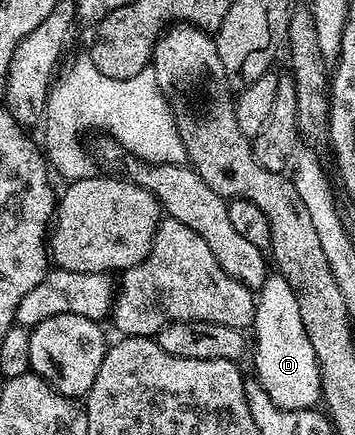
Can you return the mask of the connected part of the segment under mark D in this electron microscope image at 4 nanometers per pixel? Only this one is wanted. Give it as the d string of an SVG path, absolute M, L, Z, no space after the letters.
M278 272L270 273L258 289L254 316L255 370L257 382L283 409L316 407L321 400L321 368L303 324L302 308L290 283Z

